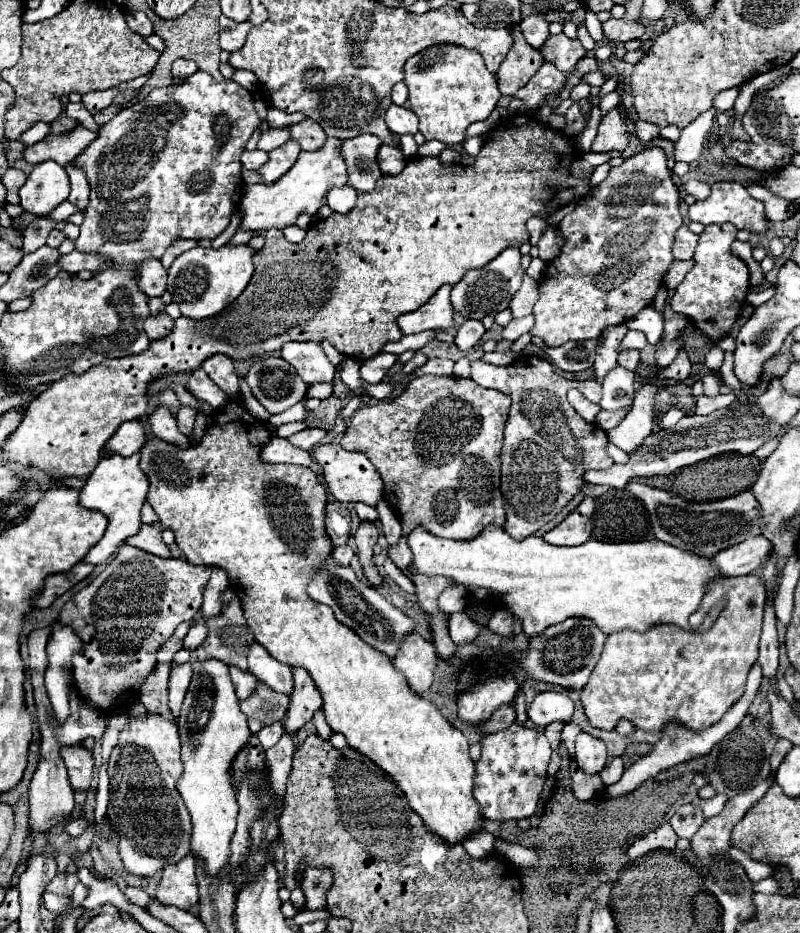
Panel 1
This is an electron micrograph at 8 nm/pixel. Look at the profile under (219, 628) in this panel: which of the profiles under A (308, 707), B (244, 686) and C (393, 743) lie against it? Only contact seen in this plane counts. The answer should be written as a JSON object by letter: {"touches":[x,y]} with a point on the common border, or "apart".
{"A":"apart","B":{"touches":[238,668]},"C":{"touches":[245,618]}}

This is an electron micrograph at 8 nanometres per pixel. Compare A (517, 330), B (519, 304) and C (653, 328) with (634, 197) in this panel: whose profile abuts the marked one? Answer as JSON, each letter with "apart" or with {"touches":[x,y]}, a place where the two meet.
{"A":{"touches":[533,322]},"B":{"touches":[537,298]},"C":{"touches":[637,314]}}

